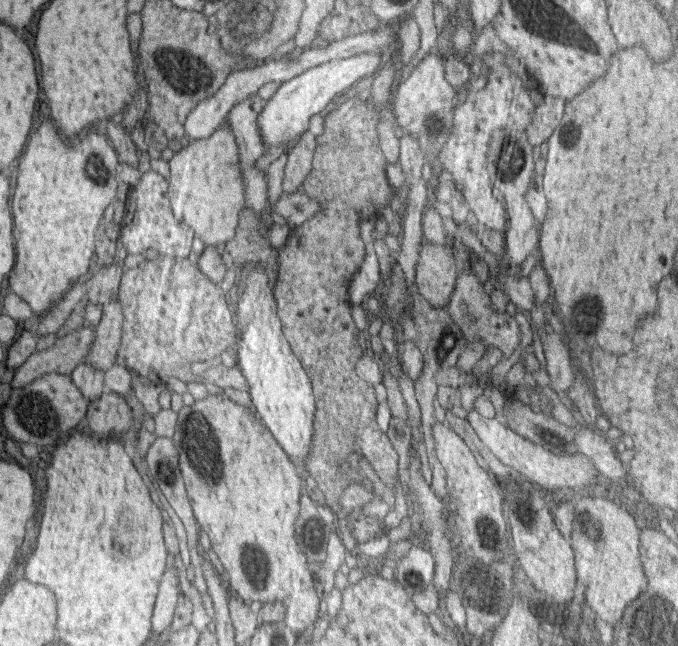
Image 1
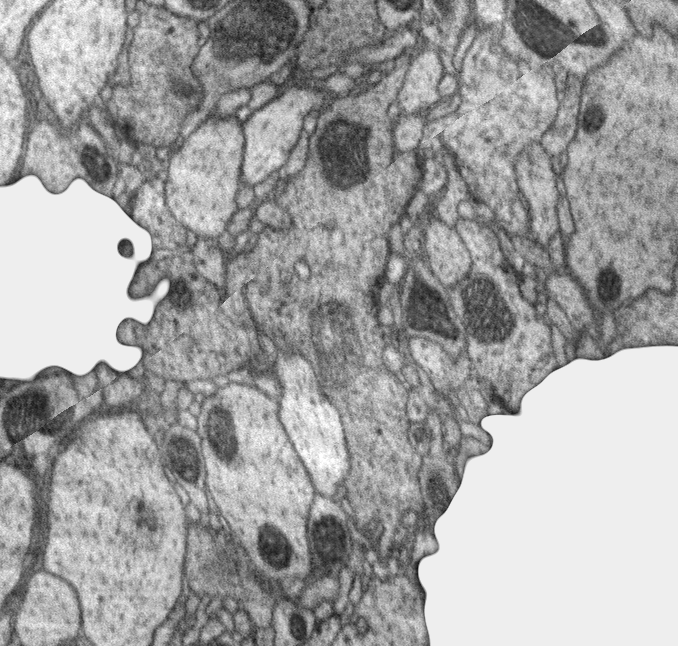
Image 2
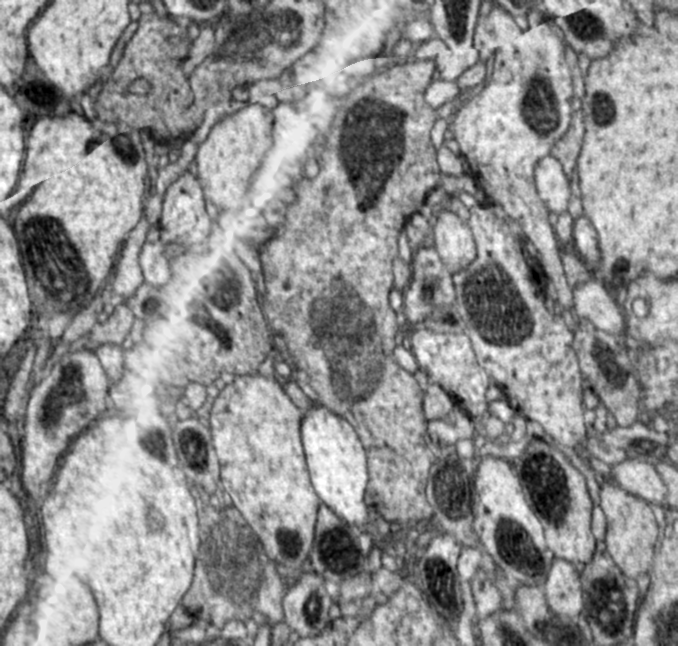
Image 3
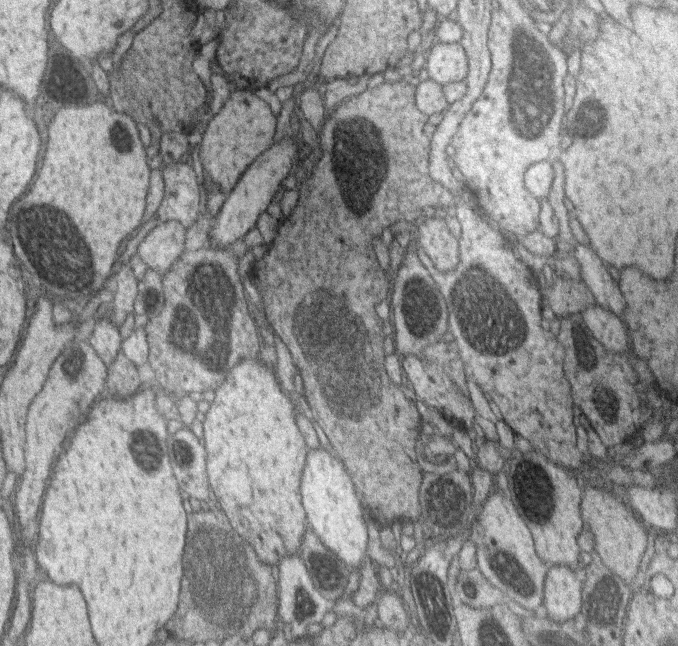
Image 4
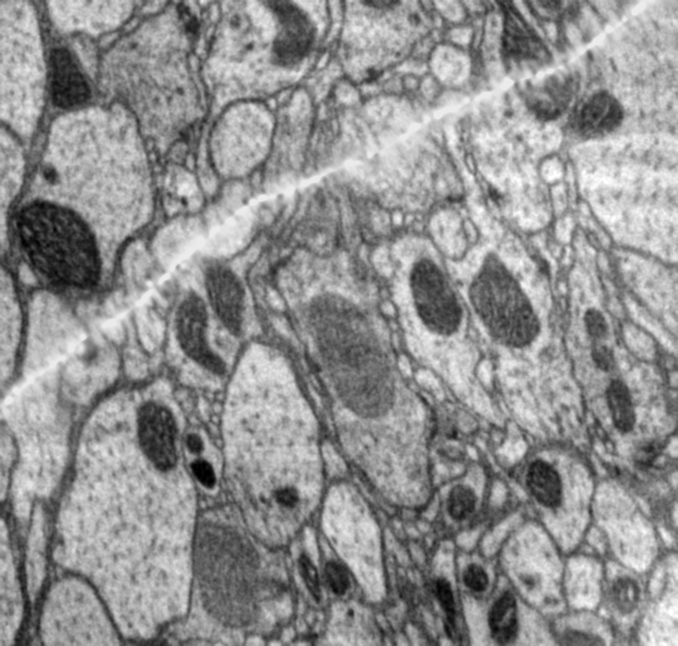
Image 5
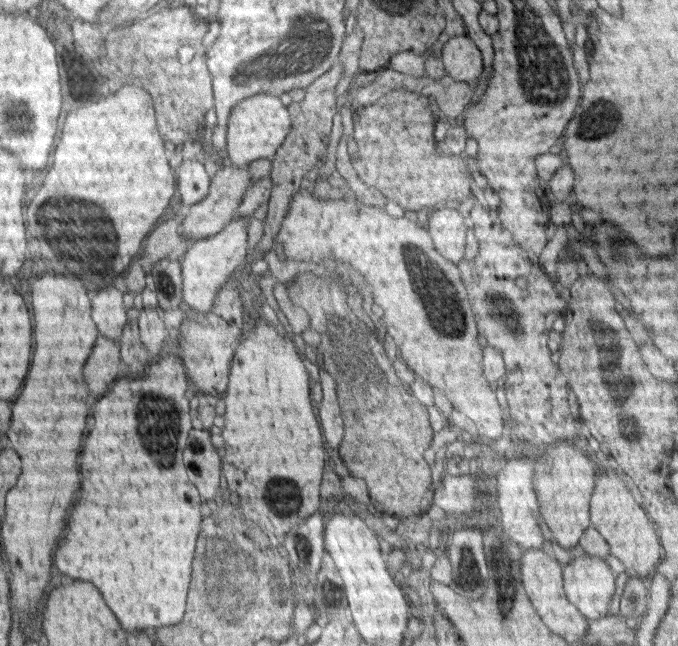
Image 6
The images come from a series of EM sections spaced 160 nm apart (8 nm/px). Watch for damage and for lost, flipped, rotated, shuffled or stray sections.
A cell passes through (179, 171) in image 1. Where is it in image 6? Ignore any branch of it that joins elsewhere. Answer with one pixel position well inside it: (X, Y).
(257, 128)

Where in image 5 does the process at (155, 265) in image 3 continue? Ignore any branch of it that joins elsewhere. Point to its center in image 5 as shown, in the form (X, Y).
(172, 246)

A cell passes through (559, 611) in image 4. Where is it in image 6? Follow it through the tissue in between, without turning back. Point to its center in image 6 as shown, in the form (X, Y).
(589, 583)

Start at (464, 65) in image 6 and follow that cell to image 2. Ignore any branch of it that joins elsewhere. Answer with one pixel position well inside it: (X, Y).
(420, 94)

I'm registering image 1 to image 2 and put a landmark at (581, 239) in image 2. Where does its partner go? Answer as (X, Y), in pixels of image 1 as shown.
(570, 247)

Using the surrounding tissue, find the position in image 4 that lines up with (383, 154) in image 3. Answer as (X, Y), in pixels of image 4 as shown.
(367, 165)

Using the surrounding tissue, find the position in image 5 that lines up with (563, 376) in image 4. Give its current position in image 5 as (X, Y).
(569, 372)

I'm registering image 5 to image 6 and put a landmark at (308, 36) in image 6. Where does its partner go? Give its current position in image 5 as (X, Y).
(302, 40)

